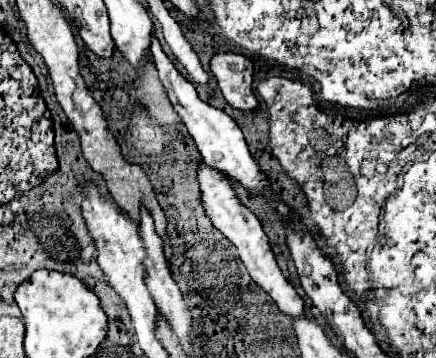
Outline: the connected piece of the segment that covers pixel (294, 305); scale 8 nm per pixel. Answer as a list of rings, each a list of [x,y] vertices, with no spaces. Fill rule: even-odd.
[[[199,163],[199,167],[197,167],[197,181],[199,181],[201,205],[203,205],[205,213],[207,213],[207,217],[237,247],[239,257],[245,263],[251,279],[273,297],[273,301],[279,305],[279,309],[283,313],[287,313],[289,317],[301,315],[305,311],[303,299],[297,295],[293,285],[281,273],[281,269],[279,269],[279,265],[275,261],[275,255],[273,255],[273,251],[269,247],[267,235],[265,235],[265,231],[263,231],[263,227],[259,223],[259,219],[255,217],[255,213],[251,209],[247,209],[239,201],[235,189],[233,189],[233,181],[225,173],[219,173],[219,169],[211,169],[209,165],[203,165],[203,163]]]

